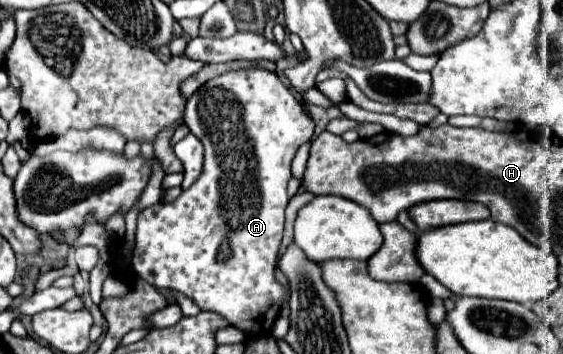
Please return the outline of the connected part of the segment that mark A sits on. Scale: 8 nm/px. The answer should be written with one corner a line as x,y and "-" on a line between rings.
246,68
246,70
232,70
228,74
220,74
216,78
212,78
210,82
206,82
204,86
200,86
200,90
196,90
196,94
192,94
186,100
186,110
184,110
184,124
190,128
190,132
204,144
204,166
202,166
202,174
198,176
198,180
184,190
174,202
166,204
166,202
158,202
150,208
144,208
138,214
138,228
136,228
136,246
134,246
134,258
132,258
132,268
136,268
136,274
146,280
148,284
166,284
162,288
174,288
182,294
186,294
190,300
194,300
194,304
200,310
210,310
220,314
230,326
242,330
248,338
256,338
256,336
264,336
268,334
268,330
272,328
274,320
280,314
282,304
288,298
288,290
276,280
274,270
276,270
276,260
278,260
278,248
282,242
282,232
284,232
284,208
288,204
288,194
286,194
286,184
290,180
290,162
296,154
296,150
314,134
314,122
302,112
300,102
294,98
294,94
280,82
280,78
276,76
276,72
268,72
262,68

